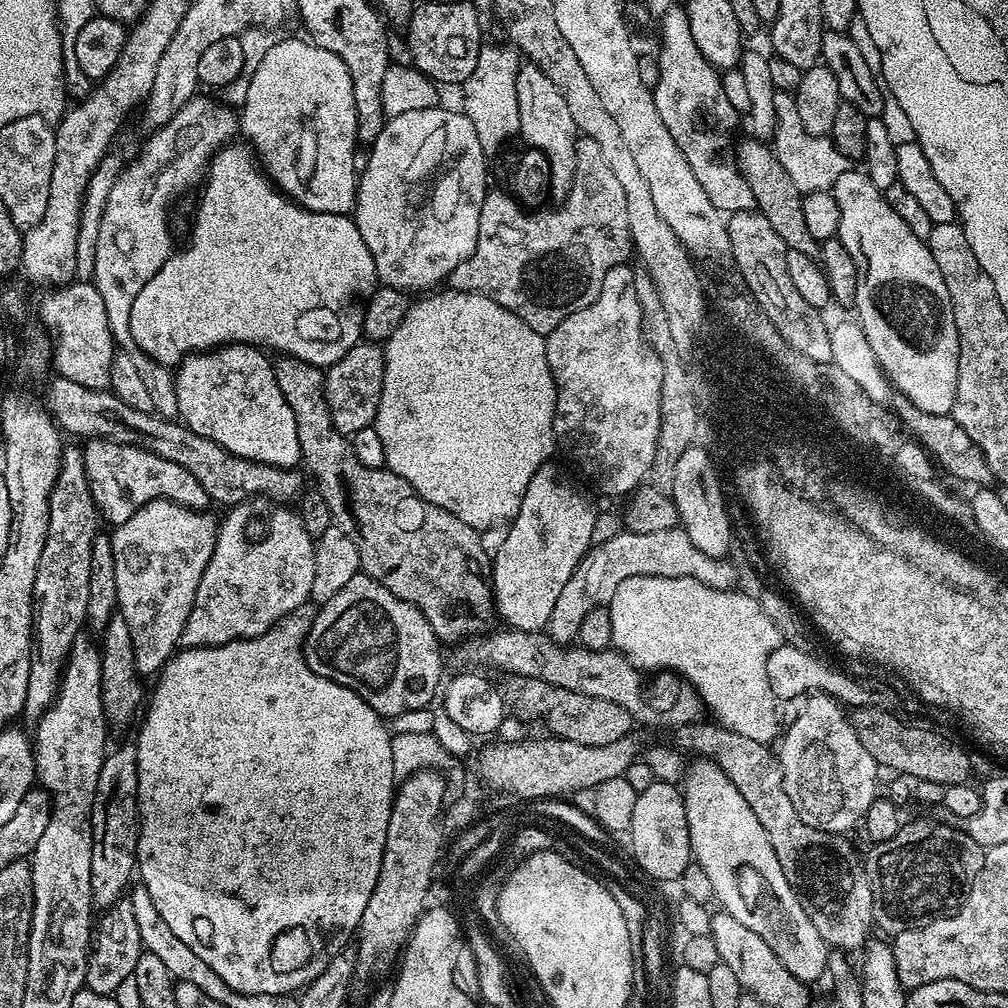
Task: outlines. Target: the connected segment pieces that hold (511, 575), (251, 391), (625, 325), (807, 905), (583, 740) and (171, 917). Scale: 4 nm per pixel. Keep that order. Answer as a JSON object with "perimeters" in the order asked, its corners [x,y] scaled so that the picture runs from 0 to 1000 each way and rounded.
{"perimeters":[[[[545,458],[539,460],[533,468],[530,470],[530,474],[526,474],[526,482],[522,482],[522,490],[518,494],[518,502],[512,511],[508,513],[506,517],[506,523],[504,529],[500,532],[500,537],[496,540],[496,545],[490,548],[490,551],[486,556],[486,580],[488,582],[488,594],[490,596],[491,606],[501,615],[503,622],[505,624],[511,625],[513,627],[535,627],[537,625],[543,624],[544,615],[548,612],[548,607],[554,603],[556,599],[556,590],[560,587],[560,582],[567,575],[567,570],[572,570],[573,564],[576,563],[577,557],[583,552],[585,545],[588,543],[589,535],[587,536],[587,531],[591,528],[591,504],[574,488],[573,485],[567,481],[567,476],[559,468],[556,464],[551,464],[551,459]]],[[[223,341],[184,353],[174,366],[178,416],[228,450],[287,466],[299,459],[292,407],[276,387],[271,358],[249,341]]],[[[622,261],[609,264],[601,272],[597,280],[597,288],[585,304],[565,312],[550,327],[542,333],[542,359],[546,359],[548,374],[552,380],[552,410],[550,411],[550,437],[553,441],[560,443],[560,448],[600,488],[603,492],[619,492],[631,487],[640,479],[639,471],[646,469],[647,461],[651,459],[651,443],[653,442],[653,427],[655,426],[655,399],[657,397],[657,359],[651,354],[649,346],[639,338],[637,331],[637,308],[633,304],[636,291],[631,289],[631,278],[623,267]]],[[[698,717],[675,719],[669,726],[672,734],[670,737],[680,747],[688,746],[688,751],[707,754],[720,768],[720,772],[732,780],[732,788],[740,792],[744,804],[748,804],[752,815],[756,815],[756,823],[760,823],[760,831],[764,831],[764,839],[768,839],[768,847],[772,847],[772,856],[776,859],[776,867],[780,867],[780,875],[784,875],[804,915],[808,915],[812,927],[820,935],[822,941],[836,942],[841,946],[845,946],[848,940],[856,941],[863,933],[861,924],[866,924],[867,921],[865,888],[854,850],[849,850],[844,835],[836,828],[800,819],[796,812],[792,812],[792,804],[788,804],[788,796],[784,796],[784,788],[780,788],[774,751],[763,739],[748,736],[748,732],[740,732],[740,728],[732,728],[716,718]]],[[[510,671],[503,676],[502,690],[512,701],[511,709],[537,710],[544,714],[544,722],[549,731],[573,736],[577,740],[601,740],[605,736],[613,736],[613,732],[624,729],[628,725],[627,709],[613,696],[601,696],[601,692],[589,692],[585,688],[573,688],[561,683],[546,681],[540,675],[526,675],[522,671]]],[[[310,601],[294,603],[288,609],[284,609],[270,622],[260,629],[247,631],[244,635],[229,635],[223,639],[213,639],[207,643],[183,643],[176,646],[167,654],[163,662],[159,664],[154,672],[155,684],[150,684],[149,693],[142,707],[143,719],[139,722],[139,731],[133,734],[135,747],[137,748],[137,788],[135,797],[139,799],[139,830],[137,831],[137,843],[135,844],[135,859],[137,862],[137,873],[145,883],[148,884],[149,892],[153,895],[154,902],[161,909],[162,914],[169,919],[177,931],[185,935],[193,946],[200,950],[204,957],[220,970],[228,981],[240,986],[294,986],[302,981],[327,954],[327,950],[335,947],[340,940],[346,939],[347,934],[354,928],[359,903],[363,903],[363,895],[367,895],[367,887],[371,887],[371,875],[375,875],[375,867],[379,859],[379,847],[383,839],[383,819],[387,812],[387,804],[391,793],[391,771],[389,768],[389,739],[390,727],[385,726],[382,711],[376,710],[356,688],[346,683],[341,683],[335,677],[319,673],[308,665],[308,661],[302,652],[302,635],[306,631],[308,621],[312,617],[314,604]]]]}

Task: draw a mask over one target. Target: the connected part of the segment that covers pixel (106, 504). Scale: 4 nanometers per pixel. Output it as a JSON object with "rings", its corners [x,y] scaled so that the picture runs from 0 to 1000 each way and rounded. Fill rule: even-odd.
{"rings":[[[91,435],[82,441],[83,465],[91,496],[95,499],[98,511],[114,522],[125,518],[129,510],[136,508],[150,496],[172,496],[186,504],[202,506],[208,497],[204,486],[196,479],[196,474],[188,466],[181,466],[177,458],[169,458],[157,450],[133,440],[115,440],[111,437]]]}

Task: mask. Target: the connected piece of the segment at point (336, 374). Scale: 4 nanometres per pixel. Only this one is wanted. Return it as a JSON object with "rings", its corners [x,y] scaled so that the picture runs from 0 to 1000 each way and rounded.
{"rings":[[[358,339],[348,345],[335,359],[324,366],[321,375],[321,390],[329,408],[329,418],[335,428],[348,434],[355,427],[368,425],[373,420],[375,399],[379,395],[381,374],[381,347],[376,340]]]}

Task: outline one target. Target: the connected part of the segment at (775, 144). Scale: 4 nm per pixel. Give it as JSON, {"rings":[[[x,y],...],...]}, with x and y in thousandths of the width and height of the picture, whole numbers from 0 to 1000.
{"rings":[[[774,91],[770,105],[770,128],[766,130],[764,146],[769,151],[772,161],[776,161],[776,169],[784,173],[788,185],[797,192],[799,190],[820,190],[831,181],[831,177],[836,171],[842,170],[843,160],[831,149],[831,145],[821,135],[806,135],[800,125],[796,125],[796,117],[792,117],[792,105],[790,96],[786,91]]]}

